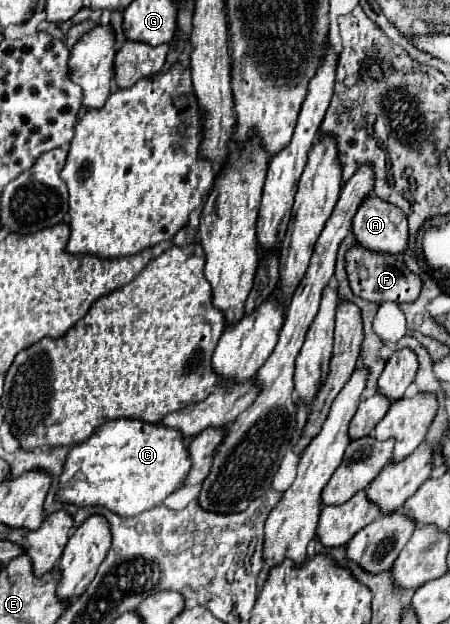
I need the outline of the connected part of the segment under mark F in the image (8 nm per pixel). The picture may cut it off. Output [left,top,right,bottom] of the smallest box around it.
[346,245,422,303]

